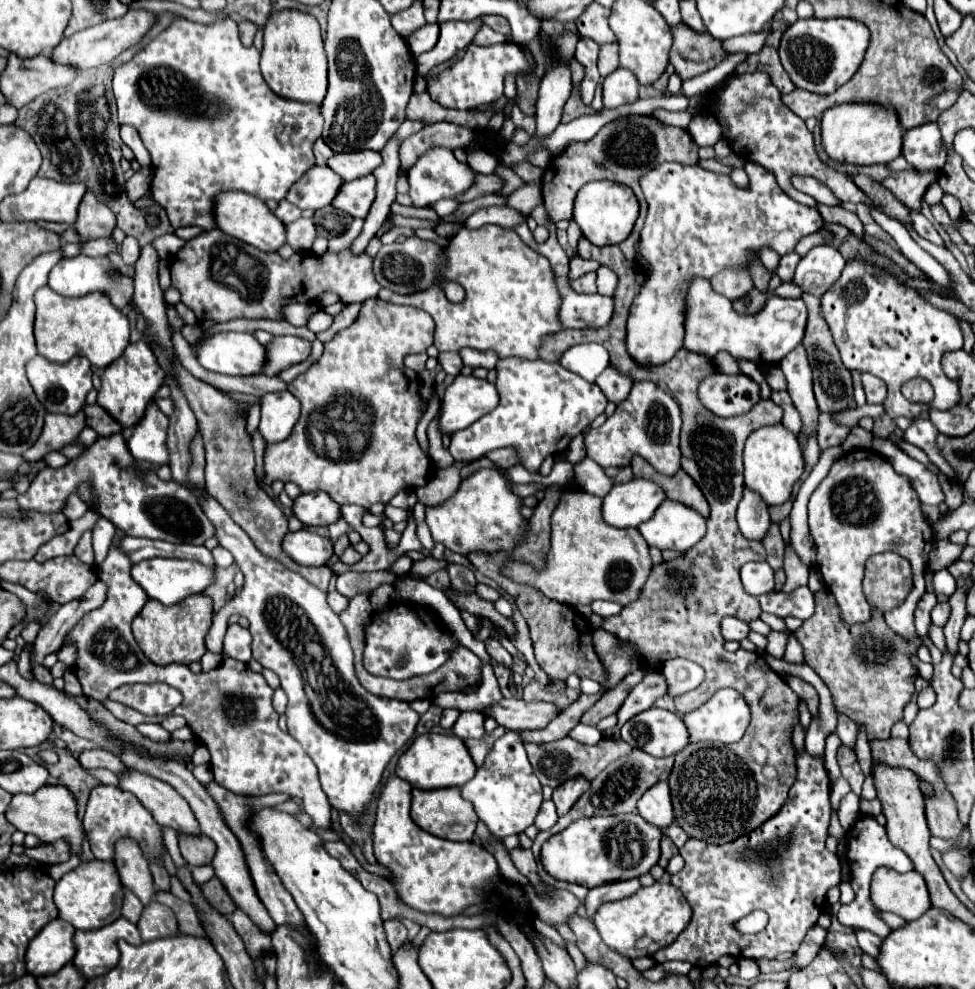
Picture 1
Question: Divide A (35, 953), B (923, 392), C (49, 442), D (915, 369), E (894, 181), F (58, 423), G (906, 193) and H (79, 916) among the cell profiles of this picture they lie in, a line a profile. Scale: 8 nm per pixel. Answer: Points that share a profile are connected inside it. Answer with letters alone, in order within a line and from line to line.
A
B
C F
D
E G
H

